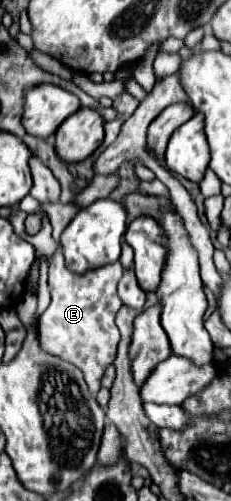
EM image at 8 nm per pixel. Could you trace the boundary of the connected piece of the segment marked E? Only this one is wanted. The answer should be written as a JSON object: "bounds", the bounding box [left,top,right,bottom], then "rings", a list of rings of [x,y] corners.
{"bounds":[39,248,123,394],"rings":[[[61,248],[57,250],[49,266],[51,304],[39,316],[39,346],[51,356],[59,356],[69,364],[75,364],[83,372],[91,394],[99,392],[103,372],[115,360],[117,354],[119,330],[115,326],[115,314],[123,304],[117,296],[117,282],[121,280],[121,274],[121,262],[113,262],[85,274],[75,274],[67,270]]]}

